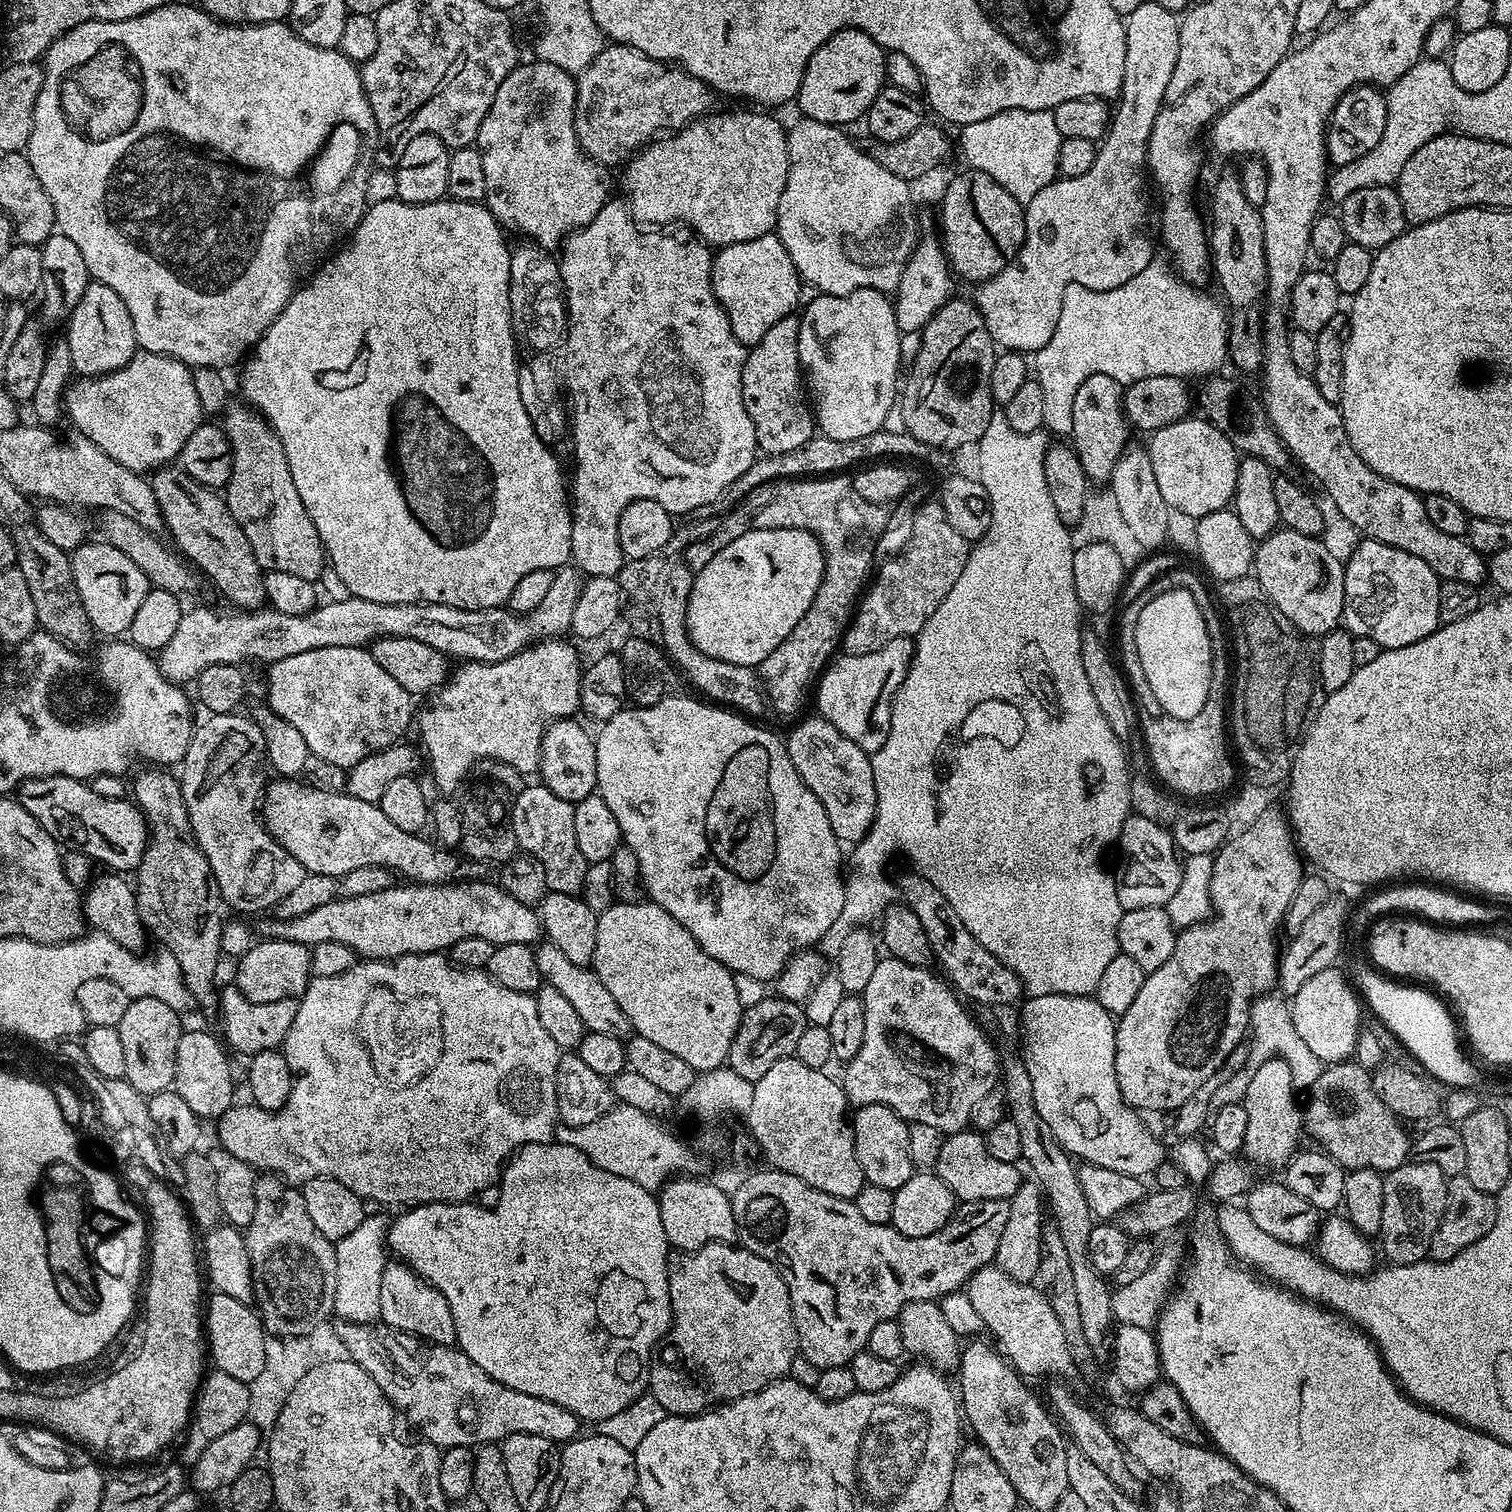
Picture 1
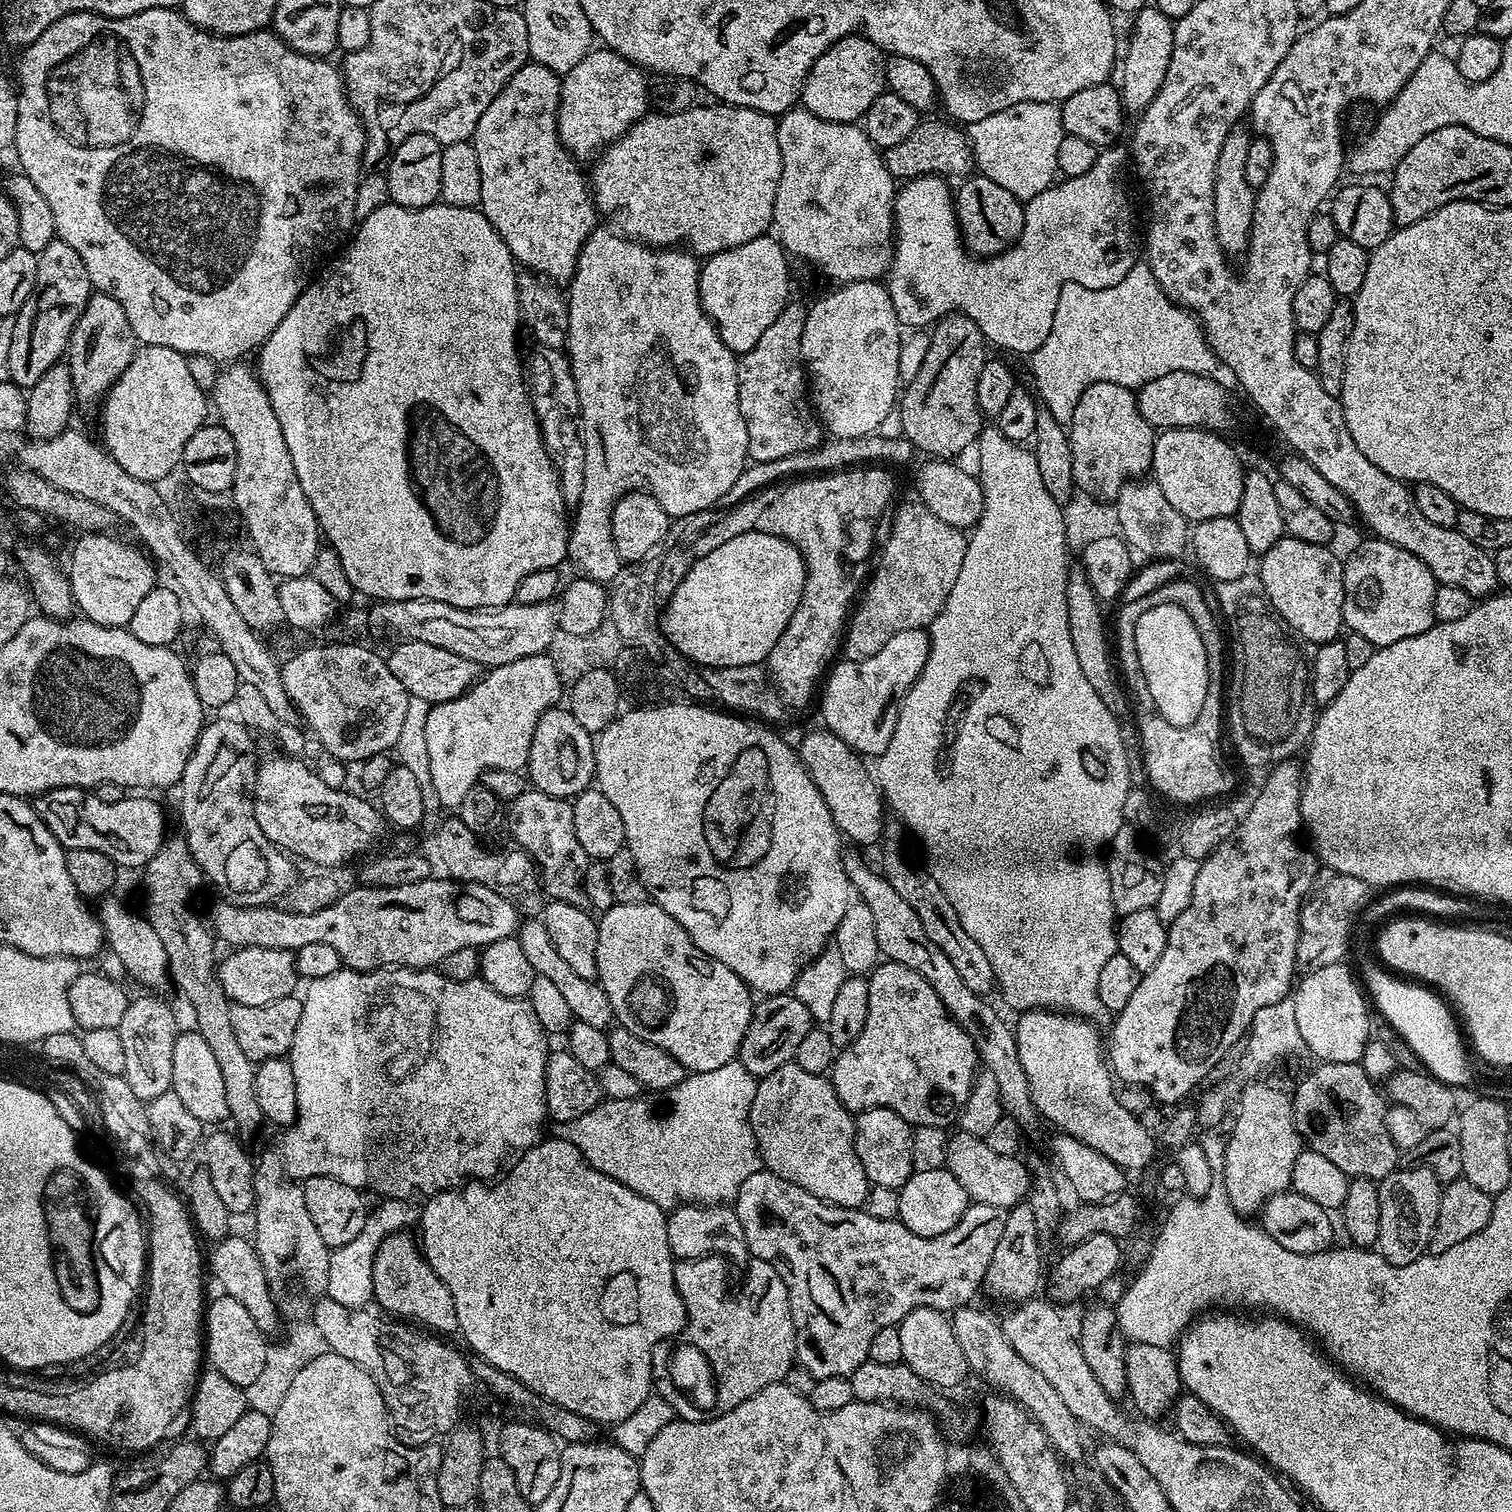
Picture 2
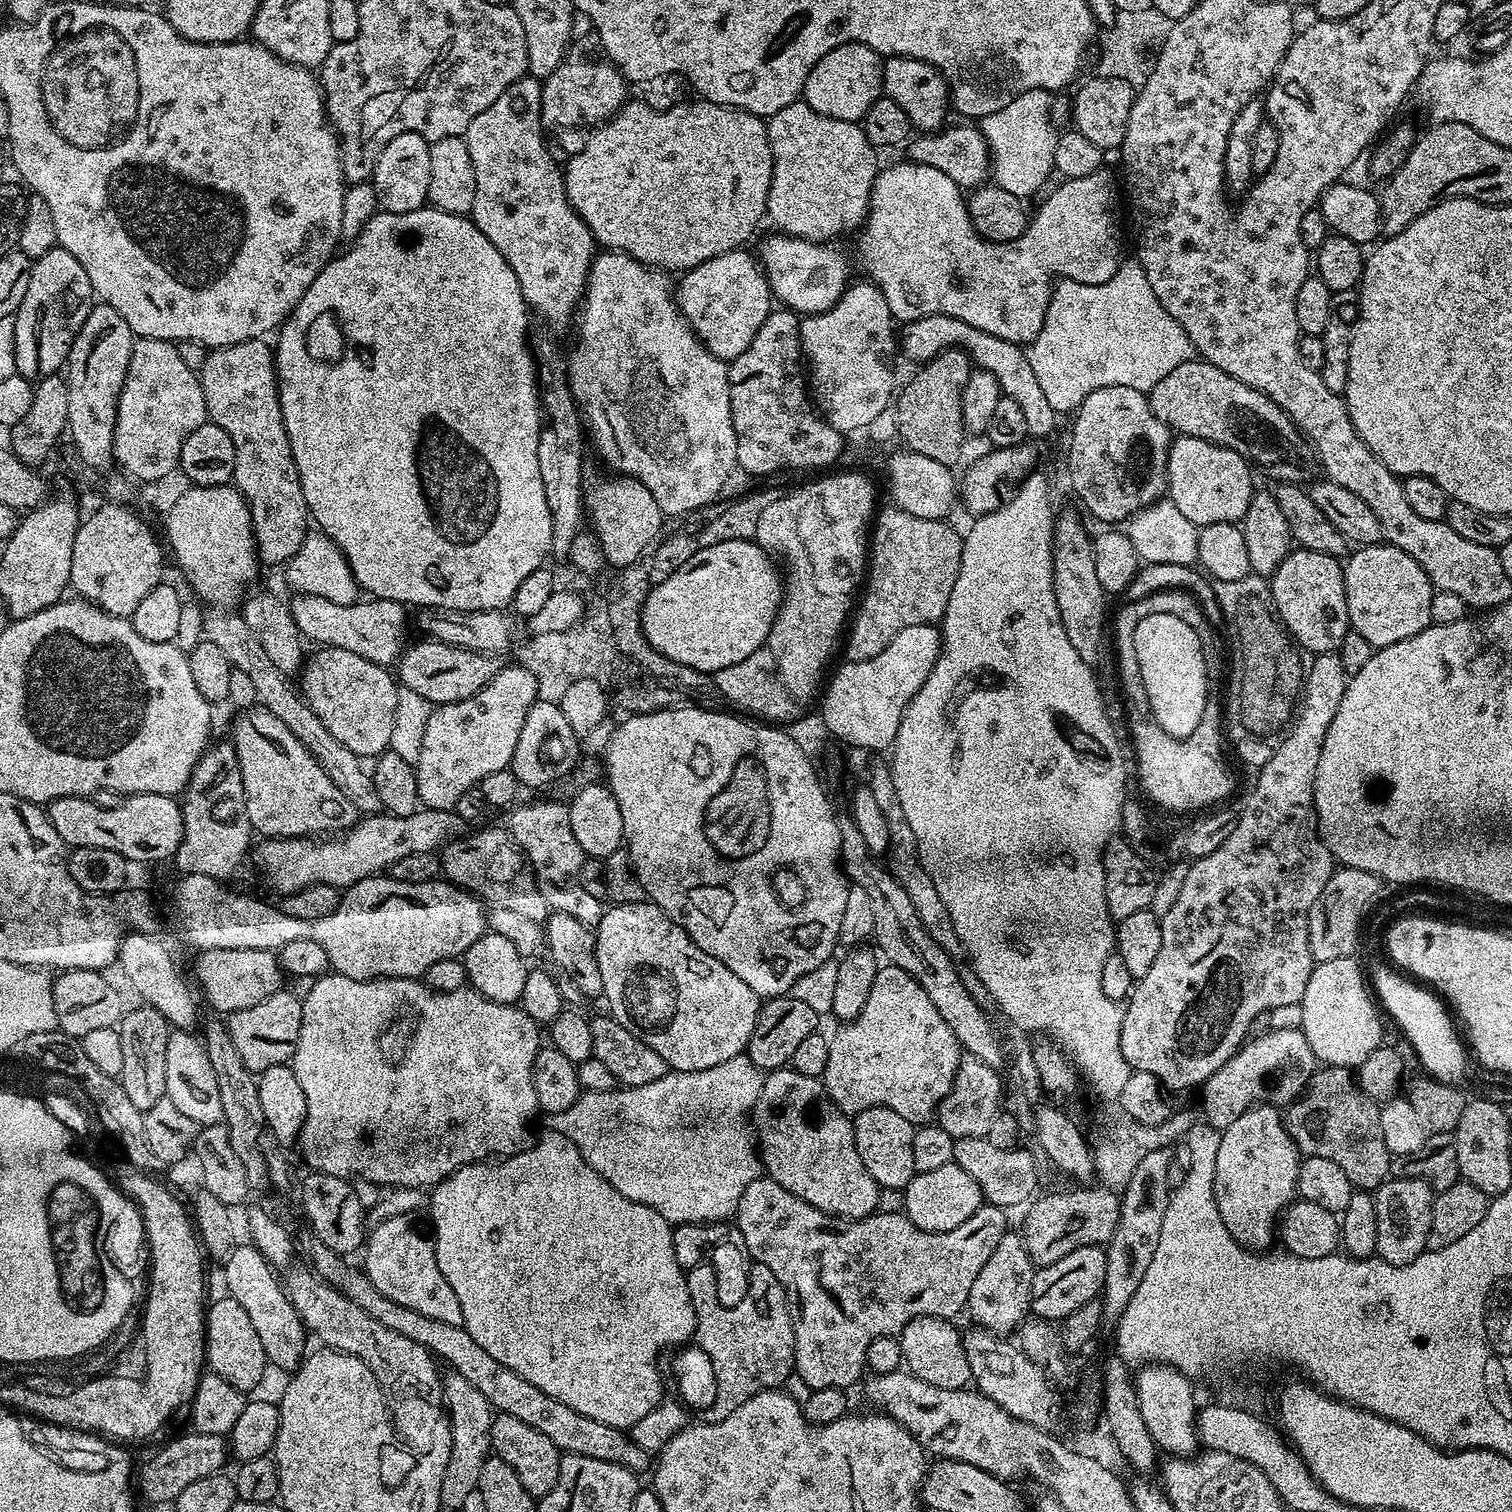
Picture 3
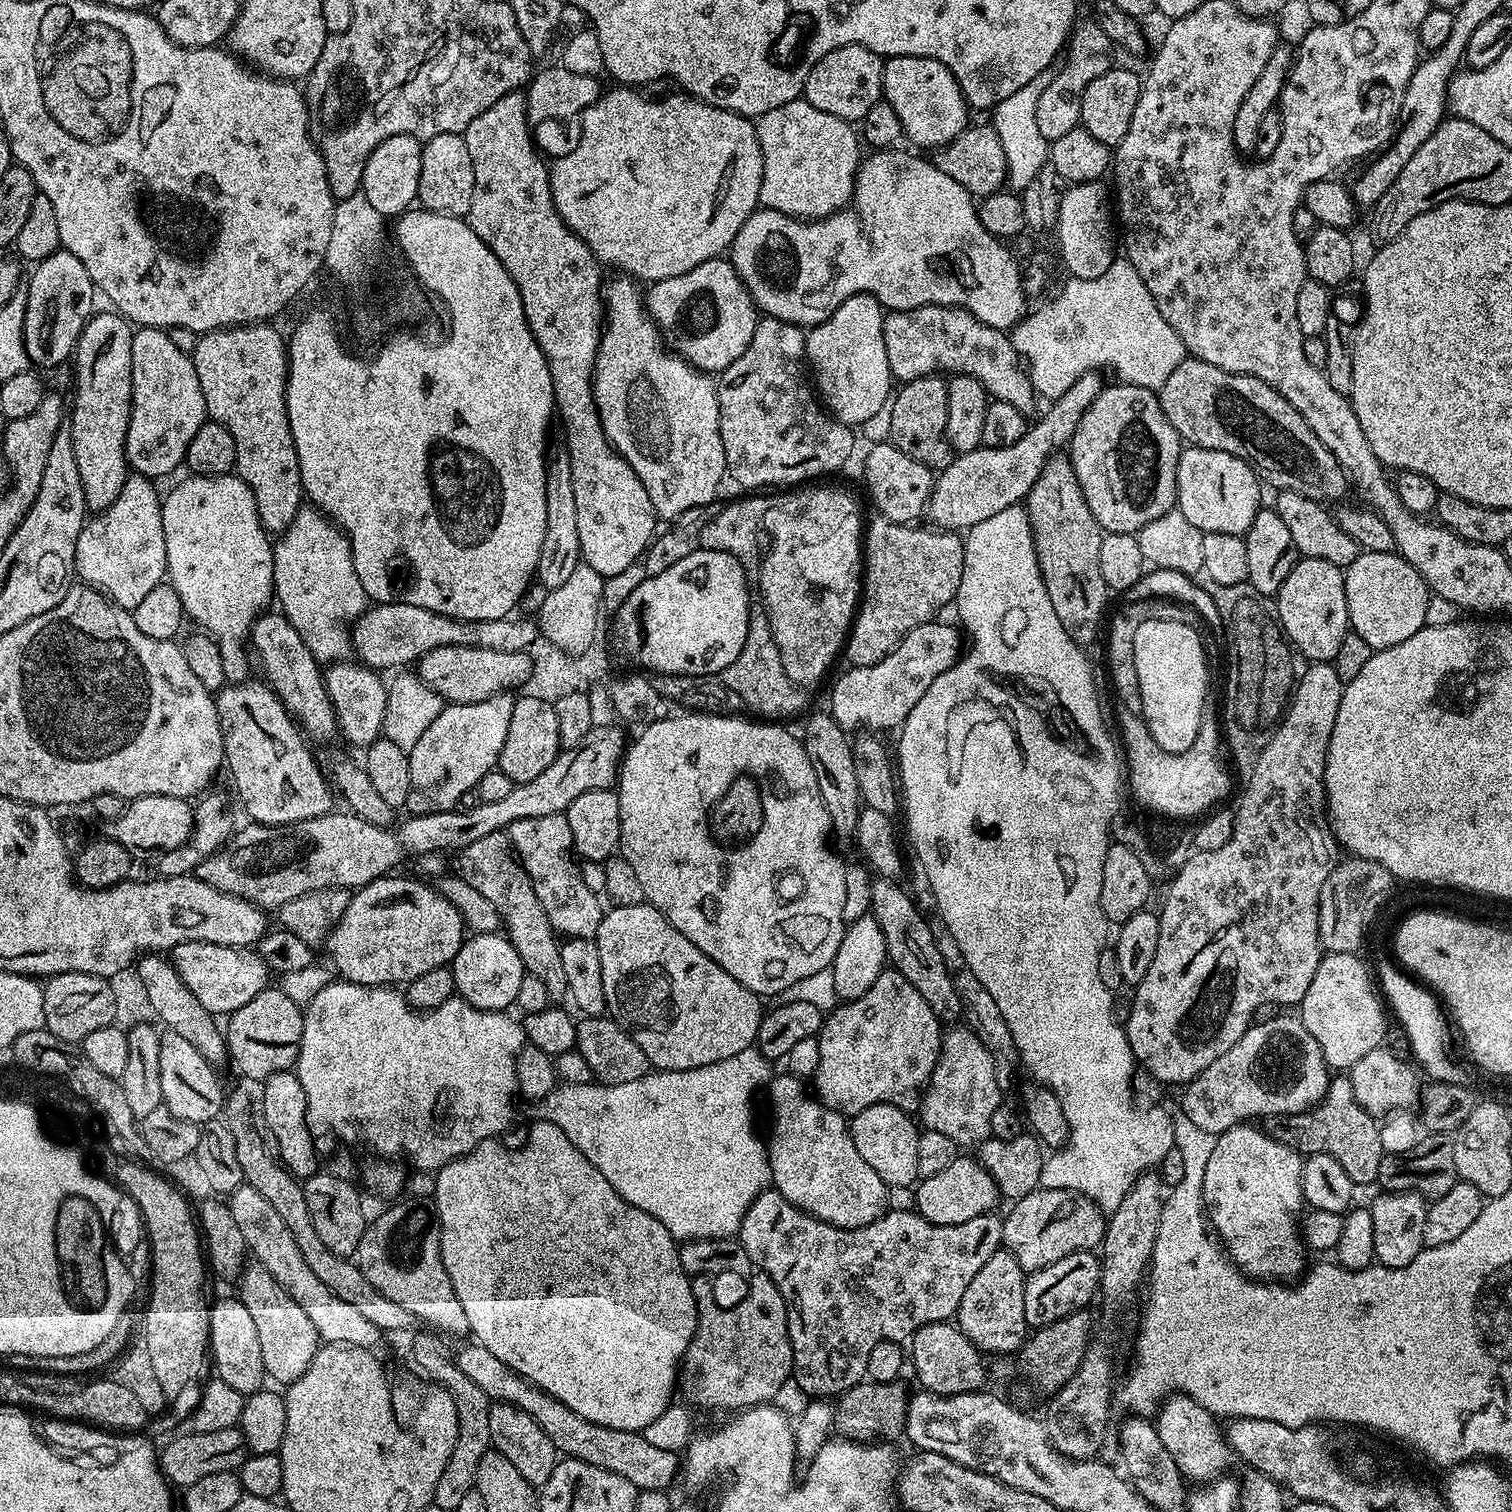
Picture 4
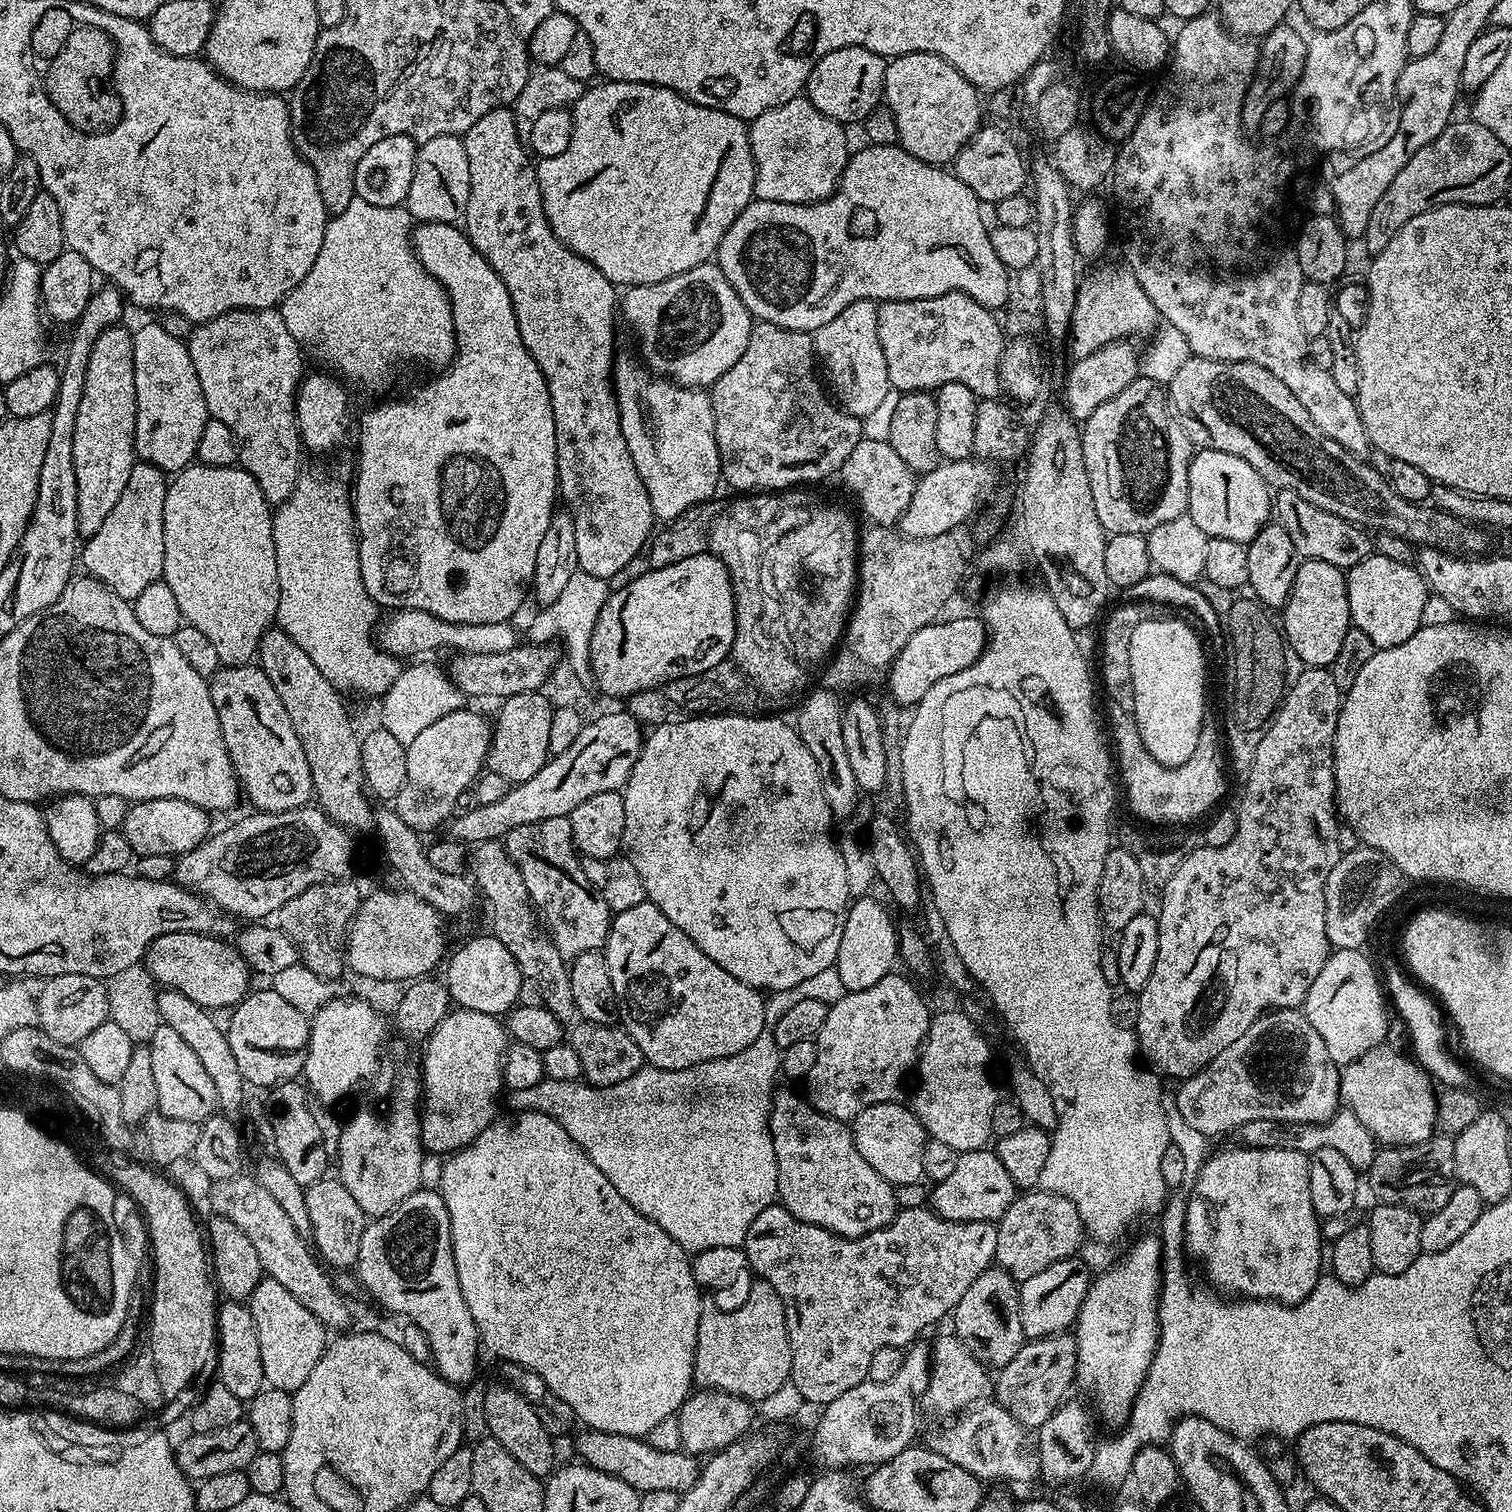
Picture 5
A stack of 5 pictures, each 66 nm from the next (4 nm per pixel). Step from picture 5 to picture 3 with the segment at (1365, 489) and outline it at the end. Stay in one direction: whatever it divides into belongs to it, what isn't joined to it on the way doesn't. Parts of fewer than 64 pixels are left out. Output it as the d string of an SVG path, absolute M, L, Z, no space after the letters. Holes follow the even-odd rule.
M1193 358L1170 370L1170 374L1166 374L1166 378L1162 378L1162 382L1158 382L1158 386L1146 395L1150 410L1154 410L1154 418L1158 418L1173 433L1202 438L1211 444L1234 450L1239 456L1247 457L1257 469L1260 467L1266 475L1273 476L1276 482L1303 485L1313 479L1314 449L1298 431L1294 421L1273 400L1266 398L1266 394L1246 386L1246 382L1238 382L1238 378L1230 378L1226 370L1218 370L1218 366Z

